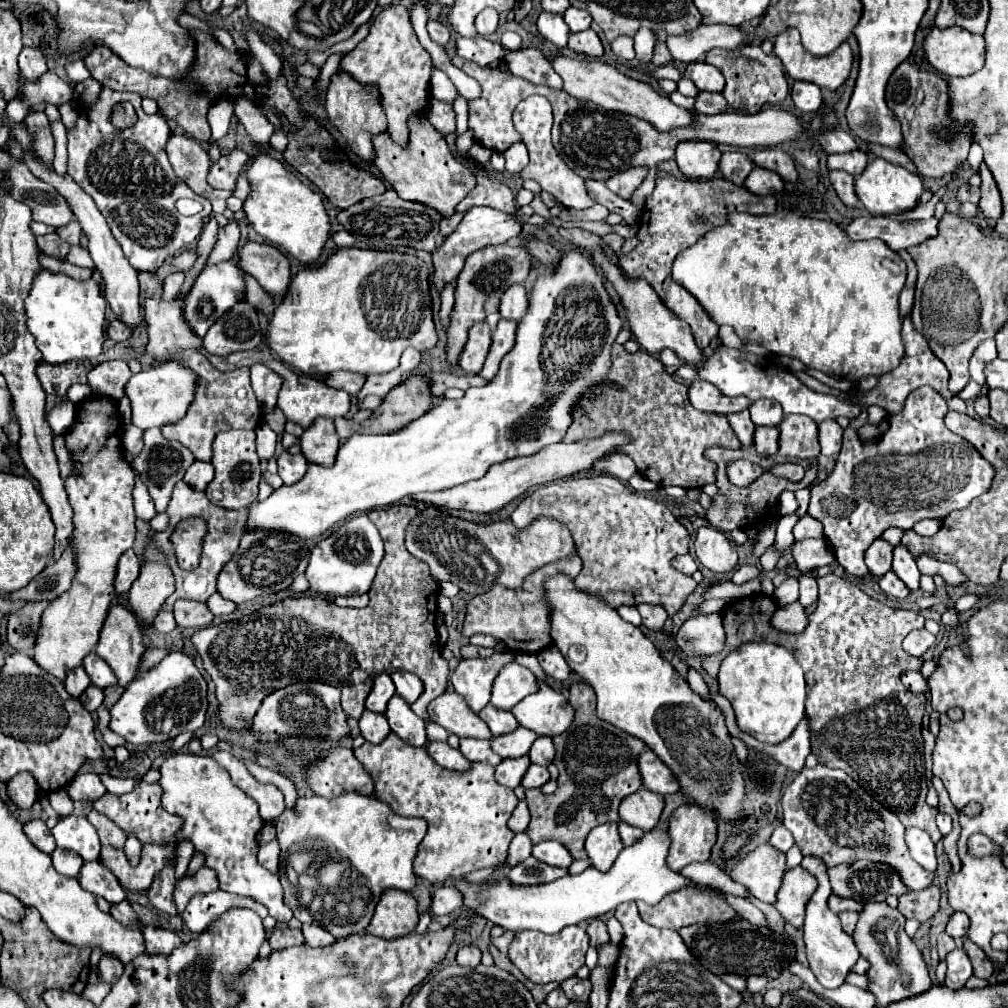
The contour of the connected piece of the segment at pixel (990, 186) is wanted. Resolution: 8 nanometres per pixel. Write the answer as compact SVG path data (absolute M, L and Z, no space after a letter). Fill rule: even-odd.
M983 164L981 166L981 202L979 202L979 210L983 212L983 216L987 220L999 220L1003 214L1003 206L1001 206L1001 194L997 190L997 184L989 172L989 168Z

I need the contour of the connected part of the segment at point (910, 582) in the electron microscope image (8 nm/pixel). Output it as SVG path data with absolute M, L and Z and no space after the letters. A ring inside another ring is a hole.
M897 544L895 550L893 550L893 572L905 582L905 586L909 586L911 592L919 590L921 572L915 564L913 554L903 544Z

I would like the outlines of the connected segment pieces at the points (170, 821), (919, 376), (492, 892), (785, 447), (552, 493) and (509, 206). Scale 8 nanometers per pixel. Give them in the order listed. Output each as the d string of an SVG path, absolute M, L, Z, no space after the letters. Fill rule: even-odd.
M141 782L133 792L123 794L123 796L113 796L113 794L105 794L103 798L93 802L93 810L105 814L109 820L113 820L127 836L135 834L135 838L141 844L163 844L163 846L175 846L177 844L177 832L181 830L179 826L183 826L183 818L169 814L167 810L163 810L161 806L161 786L159 784L147 784Z
M905 316L905 318L903 318L901 336L903 336L903 342L905 342L905 358L903 358L903 362L901 362L895 370L891 370L891 372L879 376L879 382L877 382L875 388L871 388L871 390L867 390L867 392L857 392L857 394L853 394L853 396L851 396L851 402L859 404L859 406L863 406L863 408L877 404L877 406L881 406L883 410L887 410L889 414L899 414L899 412L903 410L905 398L907 398L913 390L917 390L917 388L921 388L921 386L931 386L931 388L935 388L945 400L953 398L953 394L951 394L949 388L947 388L949 370L947 370L945 364L933 354L933 350L929 348L927 340L913 328L911 316Z
M651 830L635 846L623 848L623 852L617 856L615 864L607 872L601 872L591 866L577 876L567 874L565 878L559 878L549 884L537 884L537 886L513 886L509 878L487 882L485 886L459 880L457 886L465 896L463 910L467 912L475 912L491 920L493 924L513 932L539 930L543 934L557 934L565 926L583 924L589 918L603 916L615 910L623 902L643 900L647 904L657 904L665 894L677 892L687 886L703 890L705 888L703 884L697 884L691 878L685 878L677 872L667 870L665 866L667 850L669 850L667 832ZM477 894L479 894L479 902L477 902Z
M785 416L781 422L781 456L817 458L819 440L817 424L807 416Z
M603 474L601 476L577 476L573 480L539 486L533 494L523 498L523 502L513 512L511 520L517 526L517 530L523 530L541 516L559 520L567 524L573 532L579 558L583 560L583 570L573 582L575 588L581 592L589 592L591 596L607 602L613 608L621 604L637 606L641 602L661 604L667 610L667 614L673 616L683 606L685 598L697 586L697 582L691 576L685 576L671 568L671 560L679 554L687 554L689 550L689 532L685 530L685 526L677 522L677 518L669 512L667 506L663 506L657 500L637 496L637 492L623 486L613 476L603 476Z
M477 166L475 174L477 174L477 186L463 198L463 212L467 212L473 206L493 206L497 210L503 212L511 212L519 218L517 210L515 210L515 200L513 200L513 192L499 180L491 180L485 176L483 170L479 170Z

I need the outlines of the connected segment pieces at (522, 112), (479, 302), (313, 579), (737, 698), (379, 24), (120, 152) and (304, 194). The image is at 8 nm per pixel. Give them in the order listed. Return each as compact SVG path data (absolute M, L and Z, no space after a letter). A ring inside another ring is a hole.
M531 96L525 98L517 104L515 112L513 112L513 124L515 130L521 134L523 144L529 150L529 158L531 162L521 170L521 178L523 180L535 180L541 184L541 188L549 194L555 196L555 200L559 204L563 204L565 208L575 208L575 210L585 210L591 208L595 204L595 200L587 194L585 182L583 178L579 178L555 152L553 144L551 144L551 124L553 124L553 116L551 116L551 104L547 104L545 96Z
M487 246L475 254L471 254L457 278L455 290L455 308L451 312L451 324L447 328L447 362L457 364L459 354L467 342L467 332L475 322L487 318L487 314L499 310L501 296L511 284L523 284L531 270L531 256L523 246Z
M357 514L345 522L345 536L329 536L311 550L305 578L309 582L311 592L317 592L327 598L361 596L369 592L381 560L383 542L375 524L367 518L367 514Z
M749 642L733 650L719 670L719 692L731 702L737 724L759 742L779 744L805 716L805 678L795 656L777 644Z
M391 4L375 16L369 36L359 42L355 50L341 58L337 70L351 74L363 86L375 86L379 90L379 104L387 116L389 136L395 144L407 146L409 116L423 114L429 106L433 68L431 56L427 50L423 50L423 46L419 46L419 40L415 38L407 8L403 4Z
M103 88L99 102L87 108L79 110L79 120L75 130L67 132L69 136L69 176L95 200L97 208L101 214L107 218L107 224L111 226L111 232L115 240L119 240L125 258L131 262L131 266L137 272L157 272L157 268L165 262L165 258L175 256L181 248L189 246L195 242L203 230L203 218L211 214L211 204L195 194L181 178L177 178L175 170L171 168L167 154L165 154L165 144L167 138L171 136L169 124L161 114L149 116L141 110L141 96L133 92L115 92L109 88ZM119 102L131 102L135 112L137 112L137 122L125 130L113 126L111 122L111 112L113 106ZM179 198L195 198L203 204L203 212L195 214L193 218L181 216L175 208L175 202Z
M259 148L255 150L255 154L251 154L251 162L245 168L245 178L249 180L251 192L243 202L243 210L255 232L261 234L267 242L279 244L285 252L301 262L319 258L321 248L329 238L329 216L323 206L323 196L319 192L313 192L277 158Z

